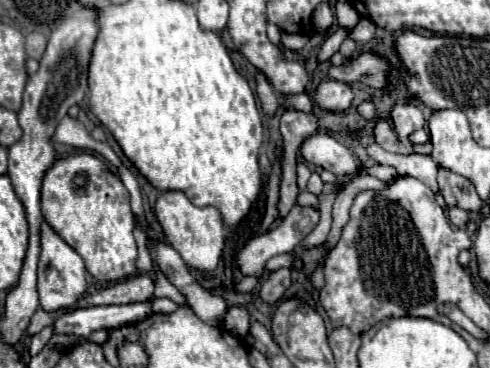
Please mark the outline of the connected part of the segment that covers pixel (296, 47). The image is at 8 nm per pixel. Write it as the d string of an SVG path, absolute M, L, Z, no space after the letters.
M282 33L282 47L290 49L290 51L300 51L306 43L308 43L308 37L306 37L306 35L290 35L290 33Z

